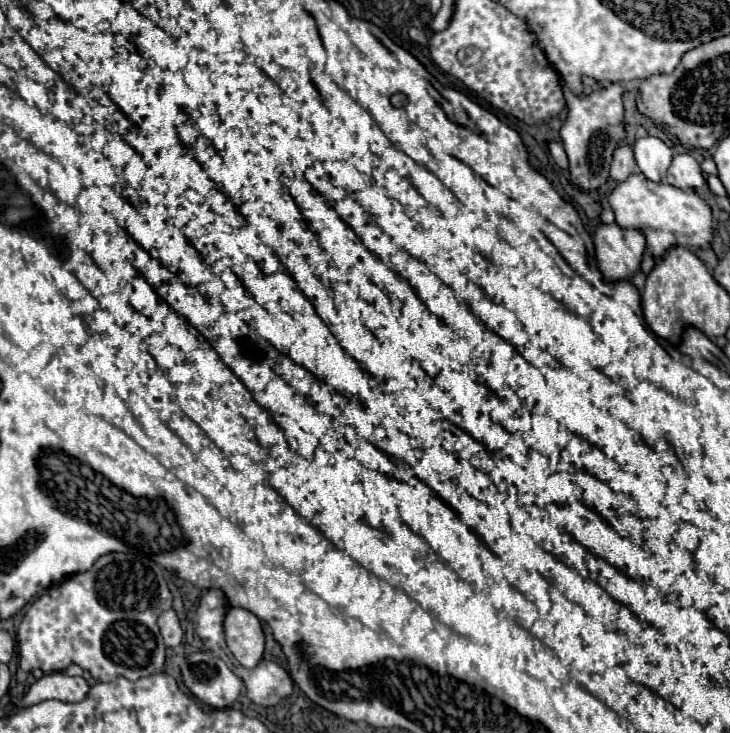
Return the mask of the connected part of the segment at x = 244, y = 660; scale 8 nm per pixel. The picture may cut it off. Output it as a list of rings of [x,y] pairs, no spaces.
[[[229,608],[223,620],[223,628],[227,636],[227,646],[237,662],[245,668],[257,666],[265,646],[259,618],[245,608]]]

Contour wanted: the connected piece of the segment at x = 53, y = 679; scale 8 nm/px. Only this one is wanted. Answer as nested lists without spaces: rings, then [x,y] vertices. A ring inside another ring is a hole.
[[[65,672],[45,674],[37,680],[25,694],[23,706],[31,708],[43,700],[61,700],[61,702],[81,702],[89,692],[89,684],[83,676],[67,676]]]

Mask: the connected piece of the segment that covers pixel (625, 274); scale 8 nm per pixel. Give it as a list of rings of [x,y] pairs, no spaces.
[[[599,224],[593,236],[595,262],[607,280],[627,280],[641,264],[645,252],[645,236],[641,230]]]

